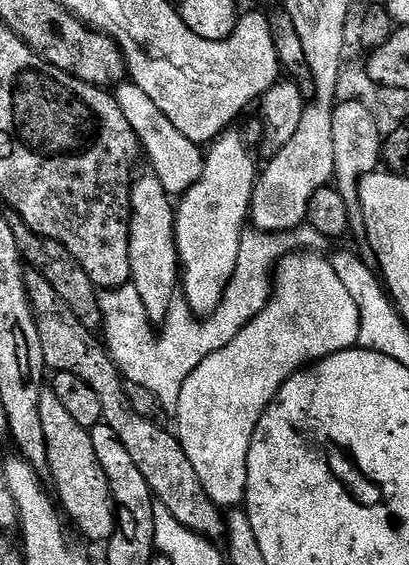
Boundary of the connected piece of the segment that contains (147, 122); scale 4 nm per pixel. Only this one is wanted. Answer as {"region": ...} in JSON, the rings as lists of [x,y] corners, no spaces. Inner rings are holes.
{"region":[[[129,80],[123,81],[121,85],[113,91],[115,100],[120,104],[120,112],[124,112],[124,120],[132,124],[132,132],[136,132],[138,145],[144,151],[144,156],[150,160],[149,166],[153,173],[157,174],[158,179],[164,188],[172,196],[187,194],[190,189],[200,180],[204,172],[204,150],[199,143],[188,140],[160,108],[156,108],[155,102],[140,88],[136,83]]]}

